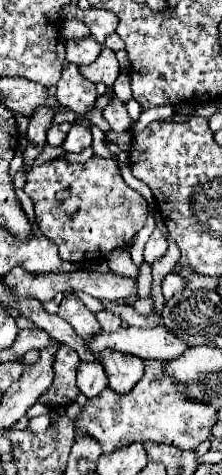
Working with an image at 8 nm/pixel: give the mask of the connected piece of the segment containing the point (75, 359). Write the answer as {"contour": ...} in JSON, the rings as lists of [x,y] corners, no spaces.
{"contour":[[[61,345],[53,361],[55,379],[51,387],[39,397],[39,403],[47,407],[67,407],[69,403],[73,403],[75,397],[81,393],[79,387],[75,385],[77,367],[79,367],[79,355],[69,345]]]}

